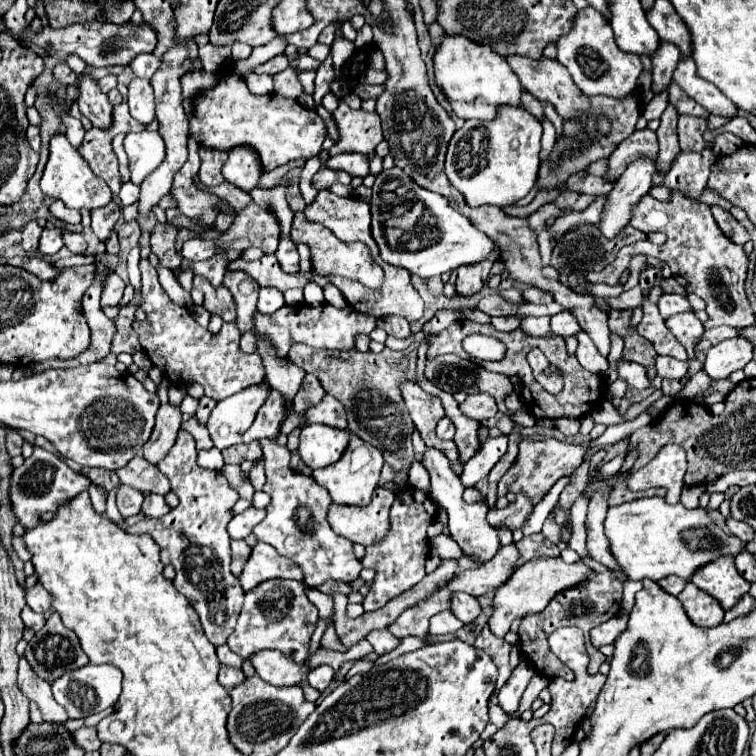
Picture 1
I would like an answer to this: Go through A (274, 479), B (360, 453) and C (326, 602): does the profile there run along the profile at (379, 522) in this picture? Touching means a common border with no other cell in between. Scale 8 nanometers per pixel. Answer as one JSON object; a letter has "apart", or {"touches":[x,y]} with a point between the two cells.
{"A":{"touches":[333,530]},"B":{"touches":[357,505]},"C":"apart"}

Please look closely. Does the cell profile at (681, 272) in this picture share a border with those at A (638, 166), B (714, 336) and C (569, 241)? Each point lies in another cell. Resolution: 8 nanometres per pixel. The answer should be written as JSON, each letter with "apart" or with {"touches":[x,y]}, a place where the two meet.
{"A":{"touches":[631,211]},"B":{"touches":[721,325]},"C":{"touches":[649,231]}}

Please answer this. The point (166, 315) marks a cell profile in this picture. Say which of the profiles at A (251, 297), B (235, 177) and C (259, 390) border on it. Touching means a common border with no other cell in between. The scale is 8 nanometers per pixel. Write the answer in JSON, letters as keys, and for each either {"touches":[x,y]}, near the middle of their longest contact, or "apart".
{"A":{"touches":[237,328]},"B":"apart","C":{"touches":[240,390]}}

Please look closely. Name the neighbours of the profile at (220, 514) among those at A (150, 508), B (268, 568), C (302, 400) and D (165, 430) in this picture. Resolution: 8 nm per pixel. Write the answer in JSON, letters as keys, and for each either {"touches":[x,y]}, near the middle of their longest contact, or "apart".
{"A":{"touches":[159,518]},"B":{"touches":[240,584]},"C":"apart","D":{"touches":[170,448]}}

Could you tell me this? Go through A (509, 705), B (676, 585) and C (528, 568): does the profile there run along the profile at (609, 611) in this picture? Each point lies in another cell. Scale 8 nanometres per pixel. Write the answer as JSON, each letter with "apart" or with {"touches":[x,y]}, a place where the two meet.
{"A":{"touches":[531,662]},"B":"apart","C":{"touches":[556,594]}}

